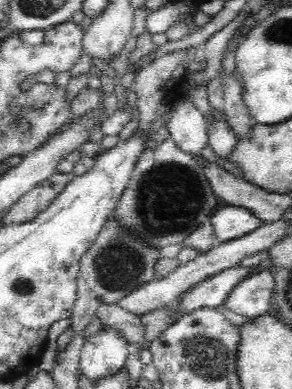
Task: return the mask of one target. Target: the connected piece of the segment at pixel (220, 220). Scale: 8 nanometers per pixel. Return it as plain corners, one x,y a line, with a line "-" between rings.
227,205
216,211
209,222
215,237
213,247
246,237
246,234
253,233
263,224
250,210

